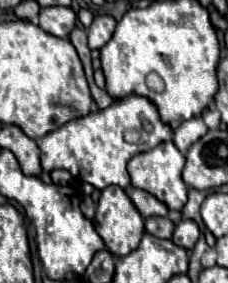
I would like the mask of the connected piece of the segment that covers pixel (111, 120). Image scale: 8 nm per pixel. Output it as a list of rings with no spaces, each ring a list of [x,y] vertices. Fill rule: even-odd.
[[[132,94],[124,100],[114,100],[106,110],[70,120],[36,142],[42,152],[40,162],[44,172],[68,170],[74,178],[88,182],[98,190],[104,190],[106,186],[122,186],[126,190],[130,186],[130,174],[126,168],[130,158],[152,150],[164,140],[172,140],[172,128],[162,124],[156,106],[148,98]],[[146,122],[150,124],[150,130],[146,130]]]

